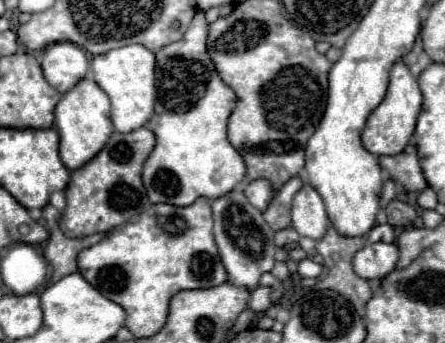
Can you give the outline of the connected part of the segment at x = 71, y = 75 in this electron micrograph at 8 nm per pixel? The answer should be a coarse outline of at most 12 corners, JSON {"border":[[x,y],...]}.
{"border":[[71,42],[43,50],[41,68],[59,94],[89,72],[87,54]]}

